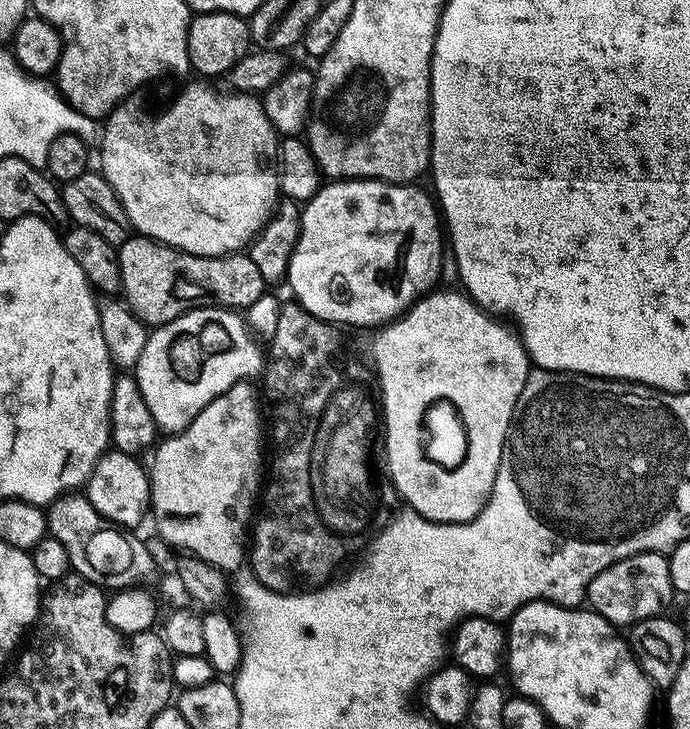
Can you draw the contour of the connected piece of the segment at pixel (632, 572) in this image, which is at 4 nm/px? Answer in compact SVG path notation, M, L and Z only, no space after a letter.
M639 552L630 558L622 558L590 582L586 604L591 611L617 626L631 626L651 616L669 611L668 603L674 597L670 582L670 566L663 552Z

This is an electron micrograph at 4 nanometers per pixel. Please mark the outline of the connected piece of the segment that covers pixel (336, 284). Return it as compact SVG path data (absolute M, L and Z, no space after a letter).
M332 180L325 183L303 205L300 214L300 241L294 246L292 265L288 267L286 284L292 287L295 303L300 304L314 318L325 320L328 324L345 326L353 324L356 328L372 328L392 323L397 316L404 315L416 301L427 296L437 287L440 280L440 267L446 260L446 236L442 231L442 216L438 211L438 204L431 195L428 196L422 189L416 188L415 183L392 184L388 180Z

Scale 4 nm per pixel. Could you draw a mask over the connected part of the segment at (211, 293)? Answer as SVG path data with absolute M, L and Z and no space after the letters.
M133 234L128 237L128 241L119 245L118 263L123 299L135 316L148 326L169 324L174 318L192 308L219 306L229 310L244 310L240 308L248 308L251 304L258 303L266 291L262 273L246 254L195 256L189 252L179 252L177 248L168 244L160 244L157 240L151 240L149 236Z

